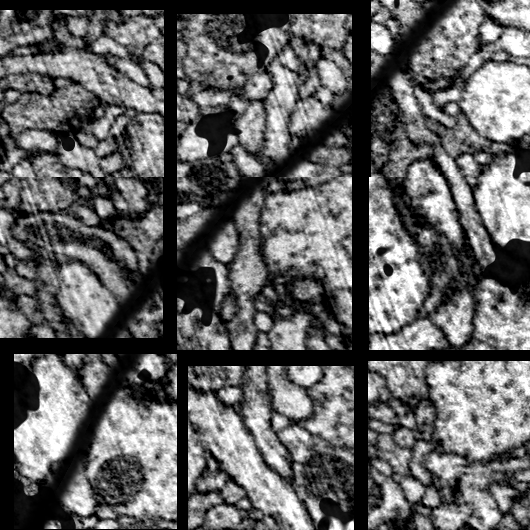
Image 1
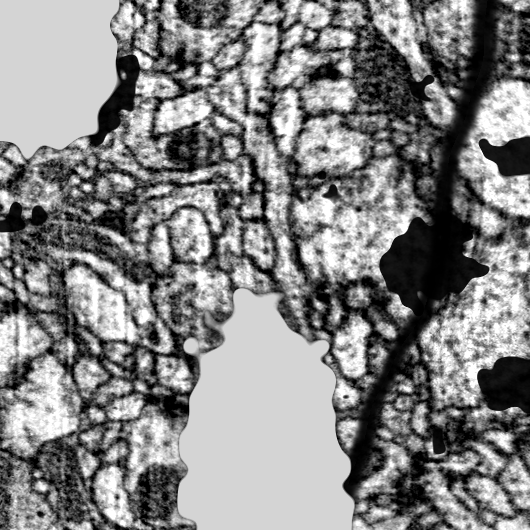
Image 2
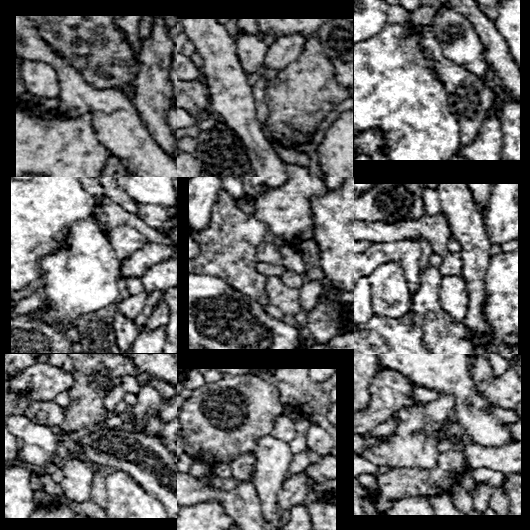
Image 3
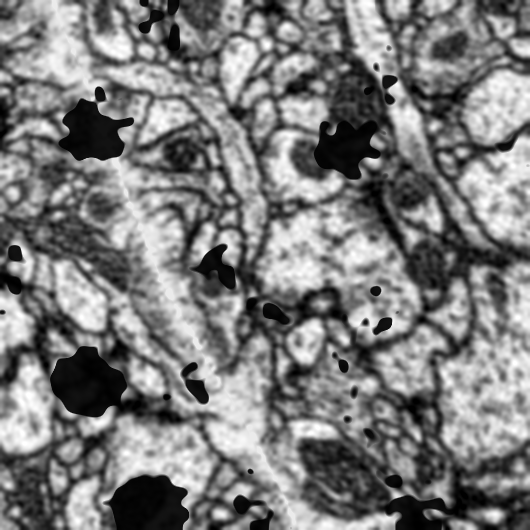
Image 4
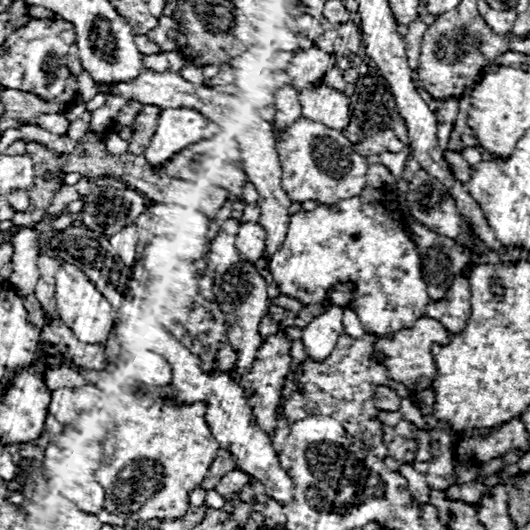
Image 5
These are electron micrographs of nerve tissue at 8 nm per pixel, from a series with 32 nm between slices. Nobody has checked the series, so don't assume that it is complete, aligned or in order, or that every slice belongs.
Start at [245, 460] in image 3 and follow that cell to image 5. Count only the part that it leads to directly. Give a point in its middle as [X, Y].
[226, 77]

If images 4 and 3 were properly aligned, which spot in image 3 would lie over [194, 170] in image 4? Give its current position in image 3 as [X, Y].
[413, 217]

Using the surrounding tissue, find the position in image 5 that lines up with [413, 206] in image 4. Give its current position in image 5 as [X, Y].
[429, 208]

